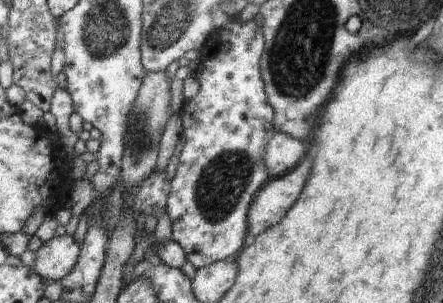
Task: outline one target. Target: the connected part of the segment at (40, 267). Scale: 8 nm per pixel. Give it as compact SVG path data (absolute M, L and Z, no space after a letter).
M71 235L55 237L45 242L43 248L35 253L33 269L41 278L62 281L79 262L81 247Z

